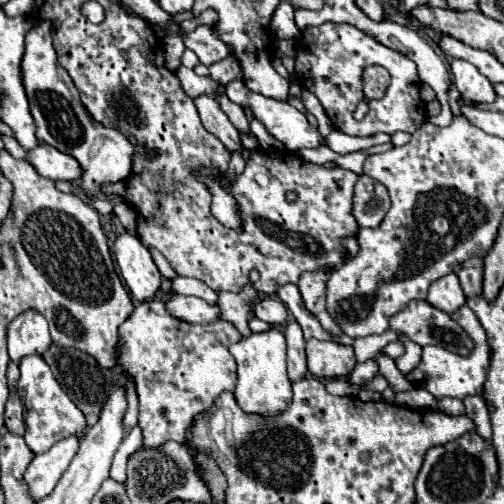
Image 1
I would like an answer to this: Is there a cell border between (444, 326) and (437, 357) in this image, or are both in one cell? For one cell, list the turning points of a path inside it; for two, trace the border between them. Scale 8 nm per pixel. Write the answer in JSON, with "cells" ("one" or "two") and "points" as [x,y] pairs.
{"cells":"two","points":[[422,347],[428,345],[440,346],[458,355],[466,356],[470,354],[474,346],[472,339],[455,320],[452,320],[450,315]]}

